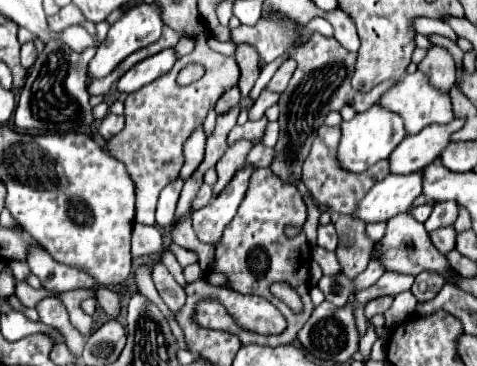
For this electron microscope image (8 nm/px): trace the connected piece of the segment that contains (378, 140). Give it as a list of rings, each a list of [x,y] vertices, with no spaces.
[[[376,104],[370,110],[356,114],[350,122],[342,122],[340,128],[342,128],[342,138],[338,144],[338,166],[342,166],[344,170],[350,170],[350,172],[364,172],[370,166],[374,166],[376,162],[388,158],[390,152],[406,136],[402,118]]]

